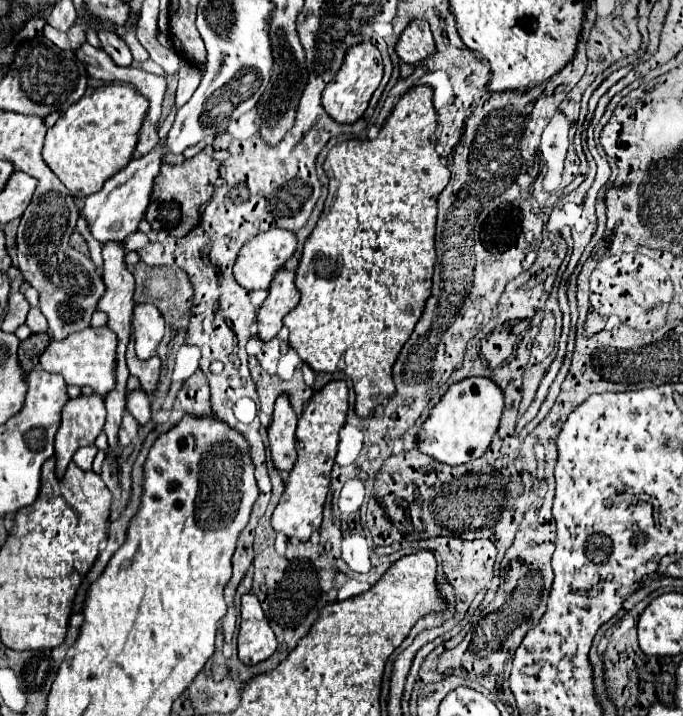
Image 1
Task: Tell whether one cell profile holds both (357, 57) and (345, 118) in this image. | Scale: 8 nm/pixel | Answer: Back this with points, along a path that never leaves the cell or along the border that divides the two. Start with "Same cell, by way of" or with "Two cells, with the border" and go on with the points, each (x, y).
Same cell, by way of (339, 93), (347, 104)

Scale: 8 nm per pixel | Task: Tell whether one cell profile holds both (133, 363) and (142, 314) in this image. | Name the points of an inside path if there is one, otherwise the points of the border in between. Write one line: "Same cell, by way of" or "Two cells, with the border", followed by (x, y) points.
Two cells, with the border (133, 332), (135, 340), (134, 350), (136, 356), (141, 361), (148, 361), (151, 360), (154, 356), (156, 356)

